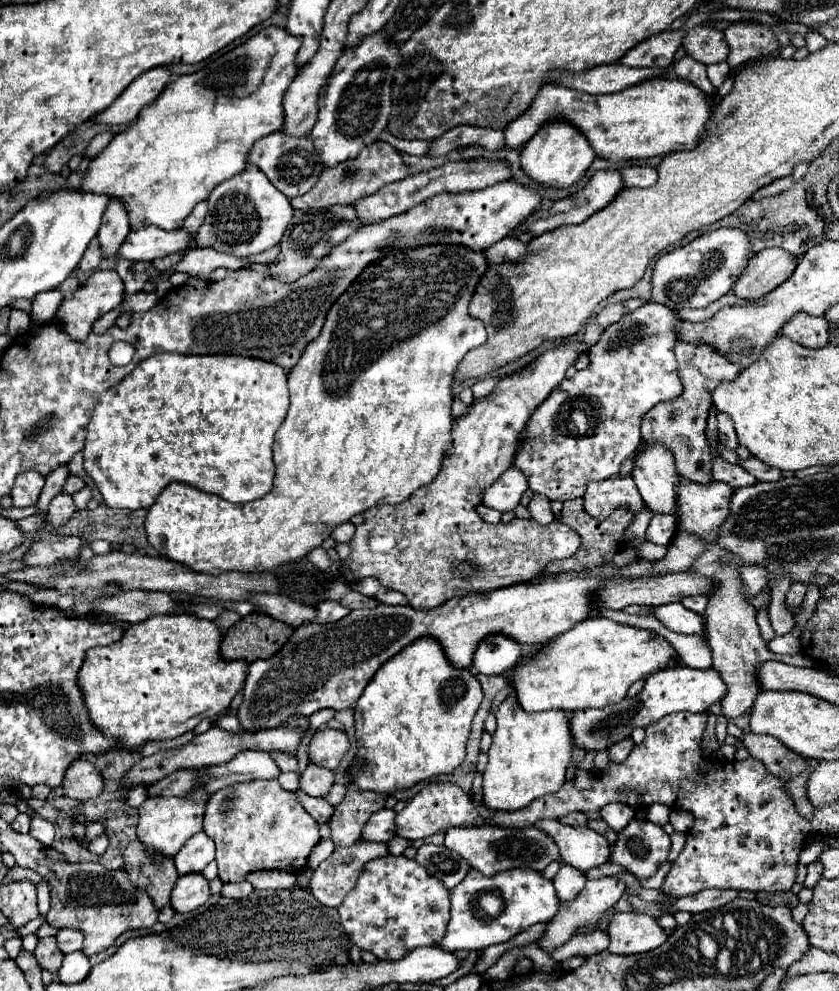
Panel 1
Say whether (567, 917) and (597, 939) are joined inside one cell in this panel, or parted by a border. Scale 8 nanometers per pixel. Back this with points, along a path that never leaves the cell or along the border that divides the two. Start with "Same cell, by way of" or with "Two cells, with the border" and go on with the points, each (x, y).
Two cells, with the border (547, 955), (554, 948), (564, 945), (572, 934), (595, 927)

